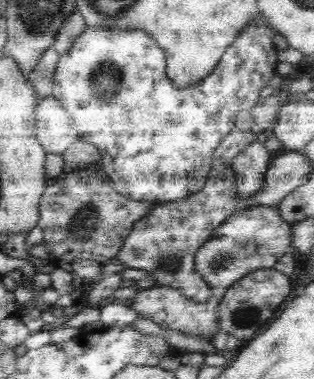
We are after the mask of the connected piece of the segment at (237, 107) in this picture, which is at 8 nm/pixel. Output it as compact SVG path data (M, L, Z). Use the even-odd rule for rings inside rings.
M253 17L253 21L249 21L249 25L241 29L237 33L236 38L232 41L229 49L223 53L219 65L215 66L207 75L207 79L201 78L197 85L189 85L185 89L177 89L171 85L169 77L165 77L165 51L157 45L157 41L153 41L149 37L149 33L145 31L129 31L129 29L99 29L95 26L87 26L83 33L80 33L68 49L65 55L60 55L59 63L55 68L53 76L52 96L60 101L60 104L69 112L71 119L74 121L74 128L87 143L91 143L101 152L99 162L105 173L110 177L114 188L127 198L134 201L163 203L167 201L175 201L188 197L192 193L203 189L206 179L209 175L212 161L214 160L214 151L220 144L220 141L230 132L230 129L236 125L236 115L243 110L250 110L258 104L261 99L259 91L269 83L270 79L276 74L278 64L278 51L273 44L276 31L264 17Z

